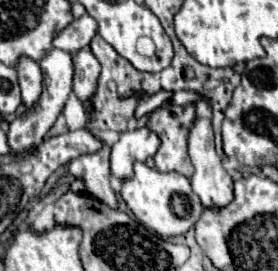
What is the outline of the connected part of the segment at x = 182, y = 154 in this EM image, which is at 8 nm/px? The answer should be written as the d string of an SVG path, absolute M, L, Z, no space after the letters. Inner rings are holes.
M196 104L166 106L150 114L146 128L156 132L160 148L154 156L158 172L178 172L186 178L192 176L194 168L188 158L188 134L196 120Z

